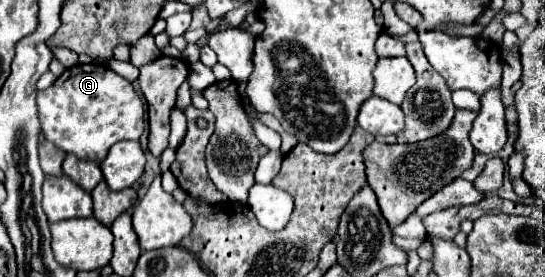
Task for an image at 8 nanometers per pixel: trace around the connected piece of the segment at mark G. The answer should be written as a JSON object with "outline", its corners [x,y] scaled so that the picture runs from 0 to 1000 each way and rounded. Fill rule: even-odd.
{"outline":[[[165,227],[165,235],[136,235],[128,249],[121,249],[95,314],[70,329],[66,343],[66,379],[70,379],[70,430],[77,451],[77,480],[81,495],[99,516],[103,531],[110,531],[121,552],[139,560],[143,574],[154,581],[176,581],[187,588],[194,574],[198,538],[228,502],[239,509],[253,509],[261,473],[264,473],[264,379],[253,350],[253,336],[246,329],[242,300],[231,292],[224,271],[209,264],[202,242],[180,235],[180,227]]]}

